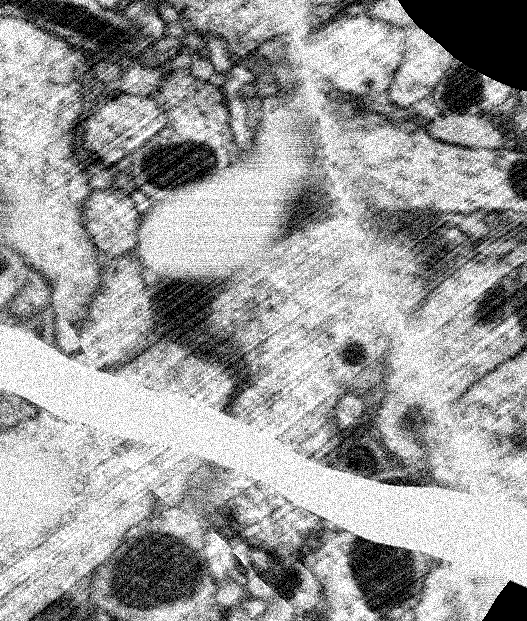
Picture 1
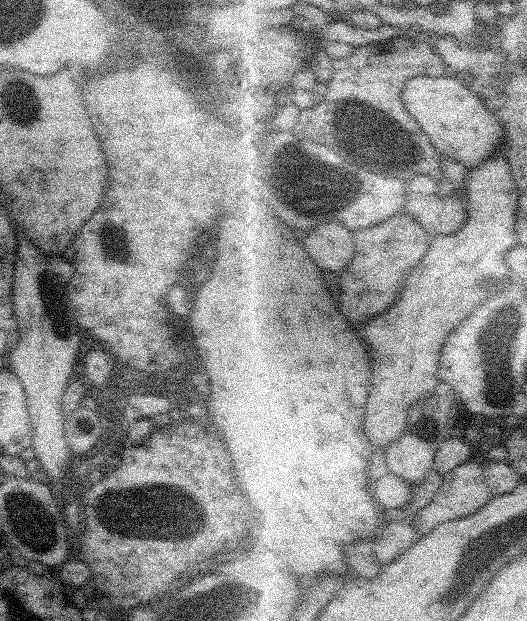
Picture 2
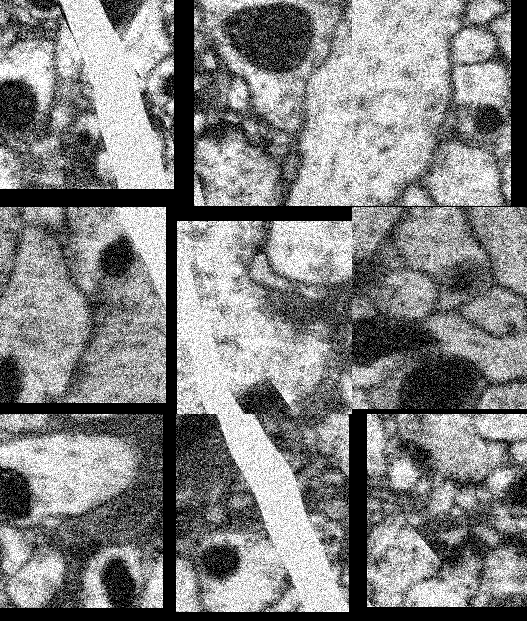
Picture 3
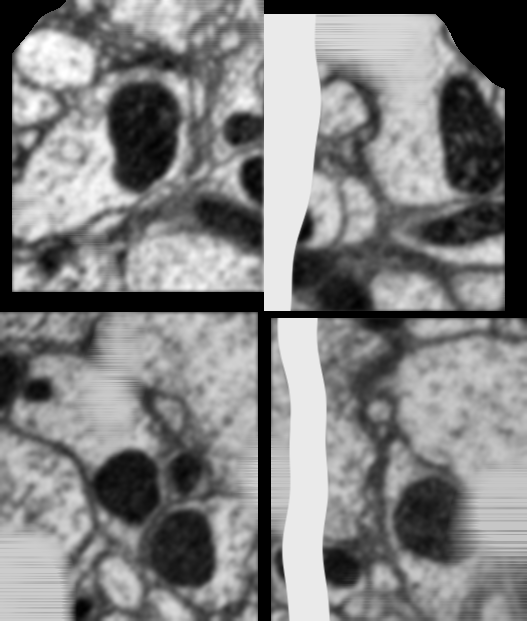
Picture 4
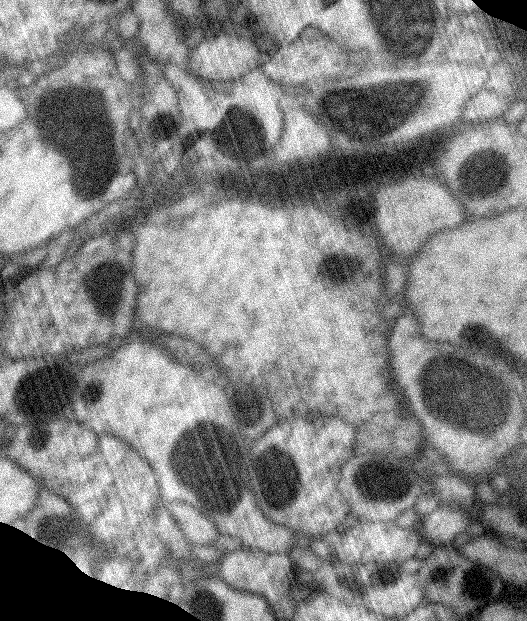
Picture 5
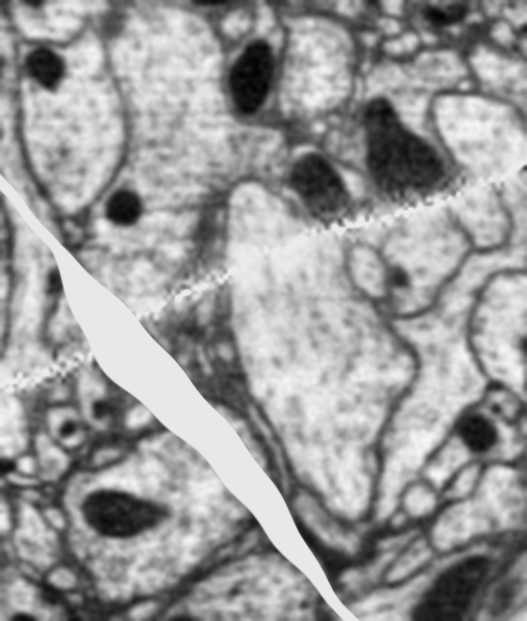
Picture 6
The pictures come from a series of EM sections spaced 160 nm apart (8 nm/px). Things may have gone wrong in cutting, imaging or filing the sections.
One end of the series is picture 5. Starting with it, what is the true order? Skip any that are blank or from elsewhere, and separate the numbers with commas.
5, 4, 1, 3, 2, 6

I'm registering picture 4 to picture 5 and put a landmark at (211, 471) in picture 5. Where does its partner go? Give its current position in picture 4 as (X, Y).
(128, 510)

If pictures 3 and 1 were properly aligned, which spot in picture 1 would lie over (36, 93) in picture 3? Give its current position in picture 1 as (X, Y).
(368, 582)

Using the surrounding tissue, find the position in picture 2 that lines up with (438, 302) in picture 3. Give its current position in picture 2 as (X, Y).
(362, 223)

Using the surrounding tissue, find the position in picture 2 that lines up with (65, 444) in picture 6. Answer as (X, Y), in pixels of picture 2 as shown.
(76, 437)

